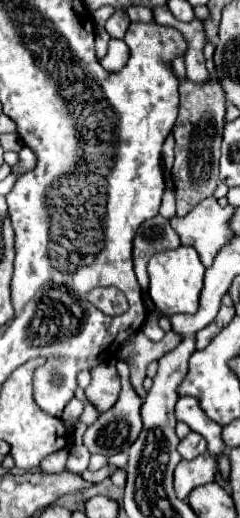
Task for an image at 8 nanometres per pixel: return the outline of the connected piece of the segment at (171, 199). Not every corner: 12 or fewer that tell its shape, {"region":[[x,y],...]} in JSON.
{"region":[[173,189],[165,190],[159,214],[175,216]]}

